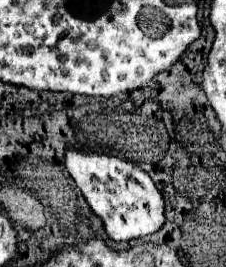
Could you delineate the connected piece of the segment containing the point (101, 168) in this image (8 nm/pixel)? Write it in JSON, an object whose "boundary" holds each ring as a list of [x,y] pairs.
{"boundary":[[[70,147],[66,153],[66,169],[82,191],[86,203],[90,205],[90,211],[102,221],[108,239],[116,243],[142,239],[160,231],[160,227],[164,225],[162,193],[158,191],[150,175],[138,165],[112,155],[82,149],[76,151],[74,147]]]}

